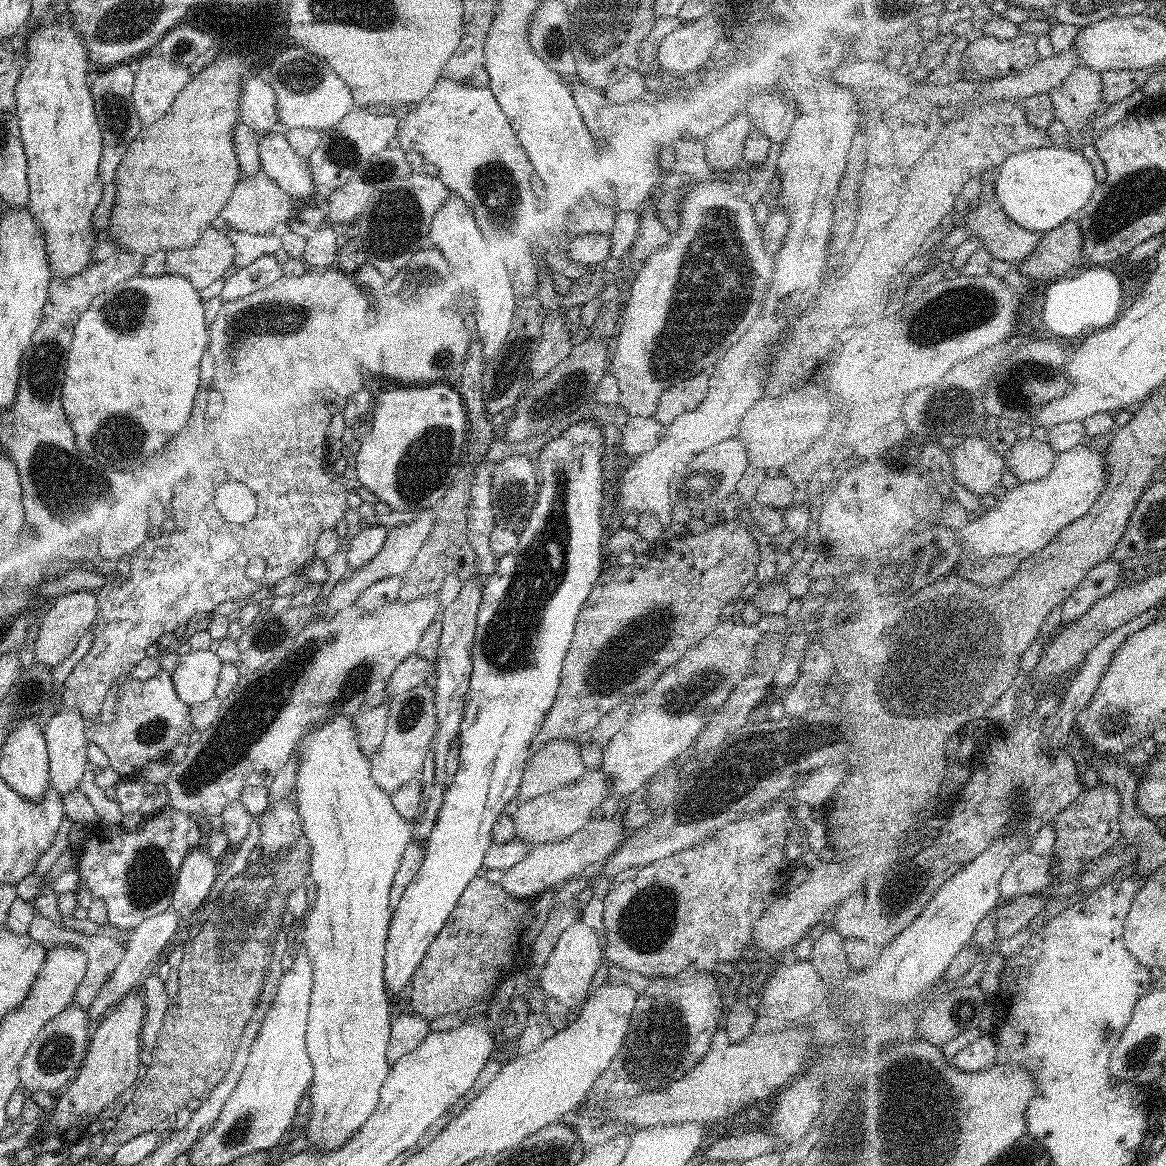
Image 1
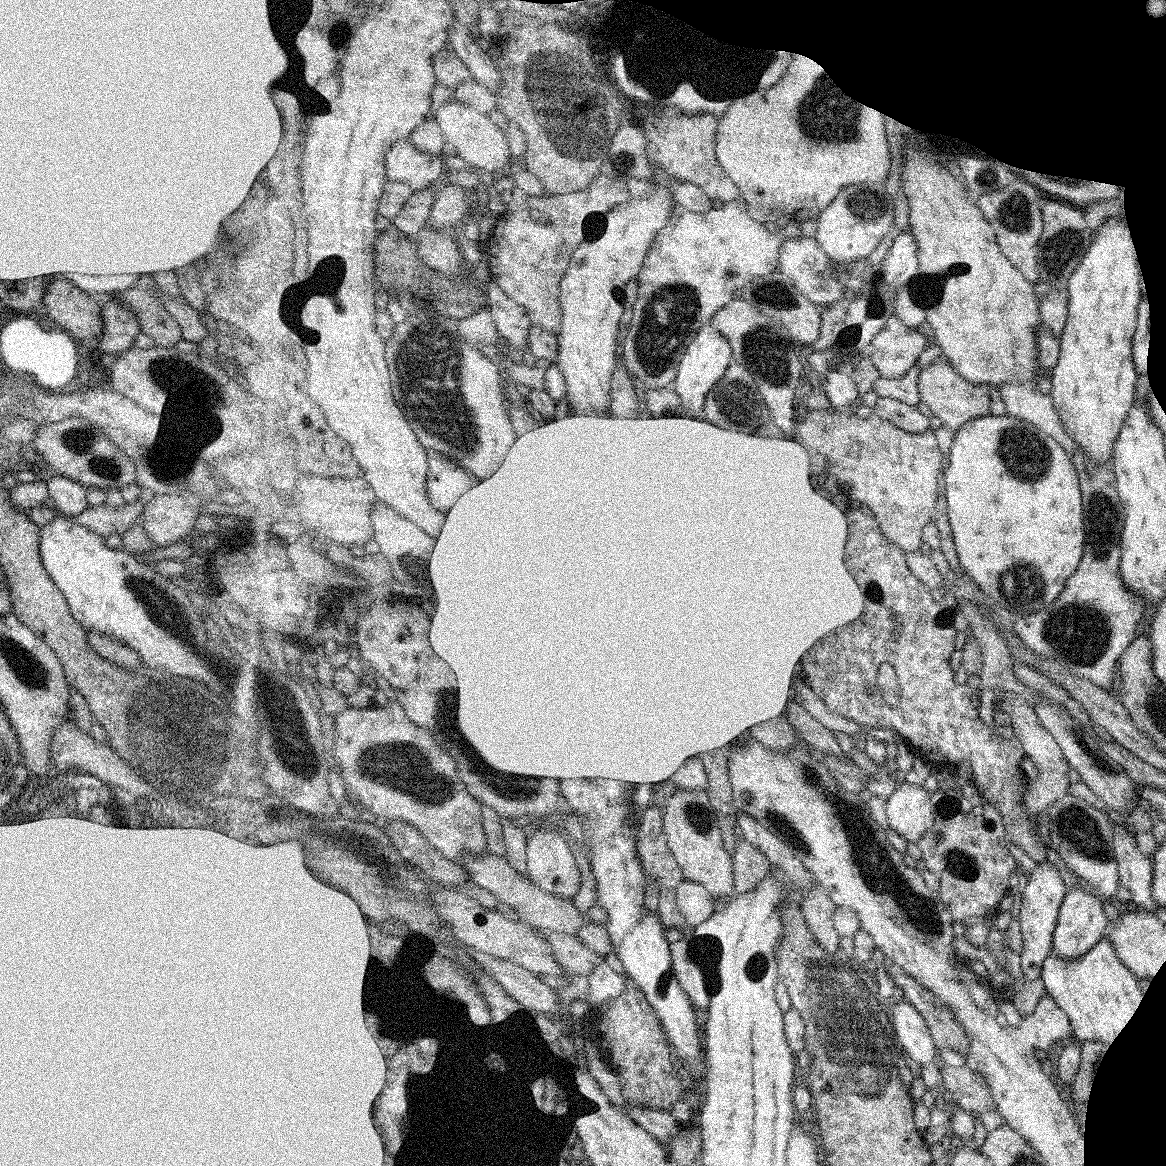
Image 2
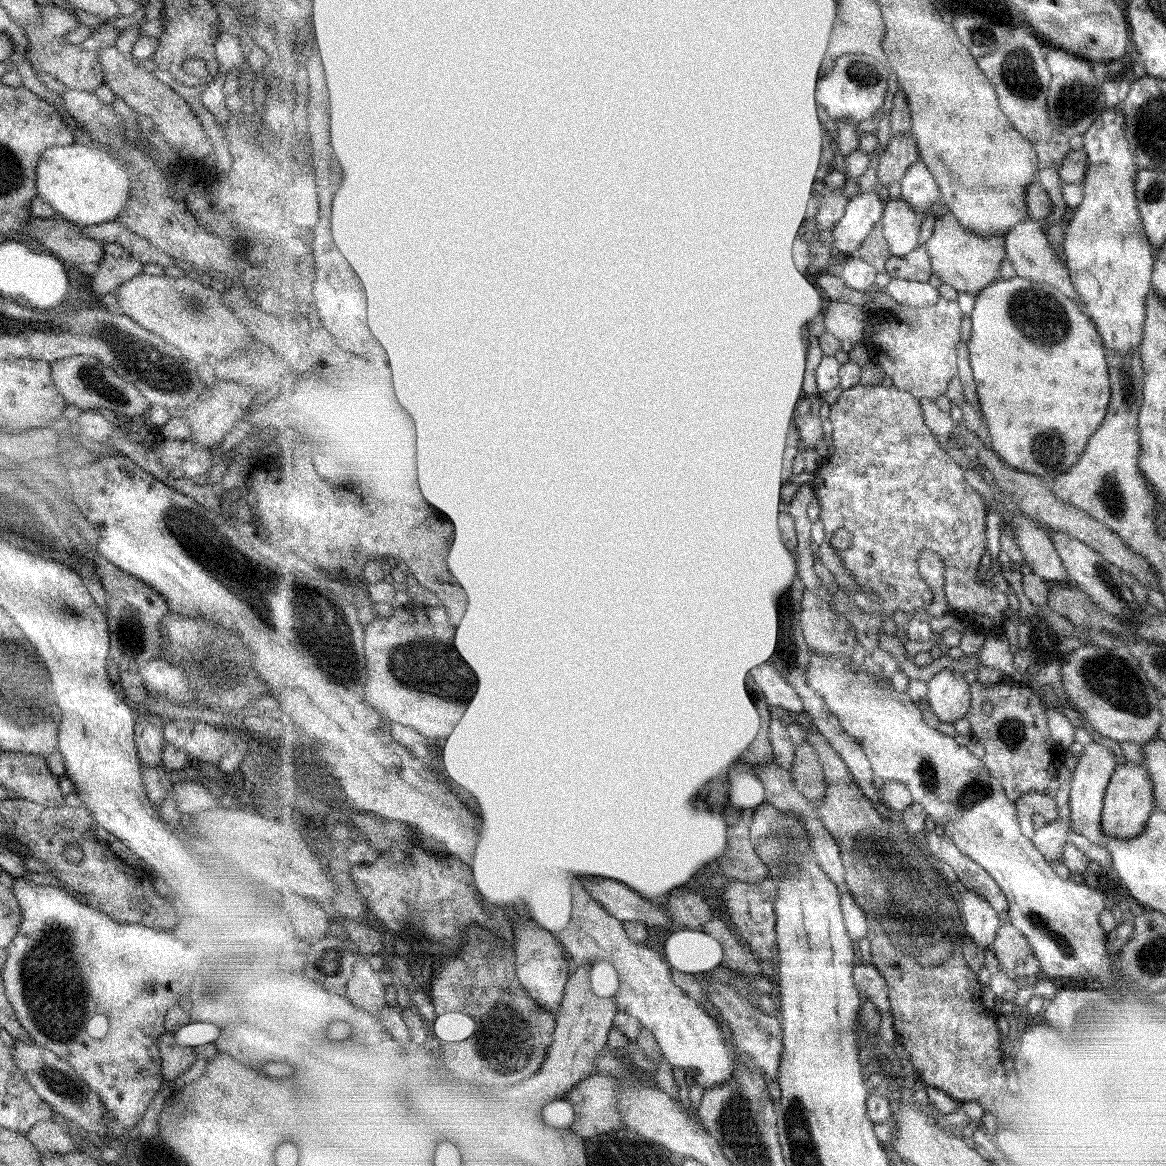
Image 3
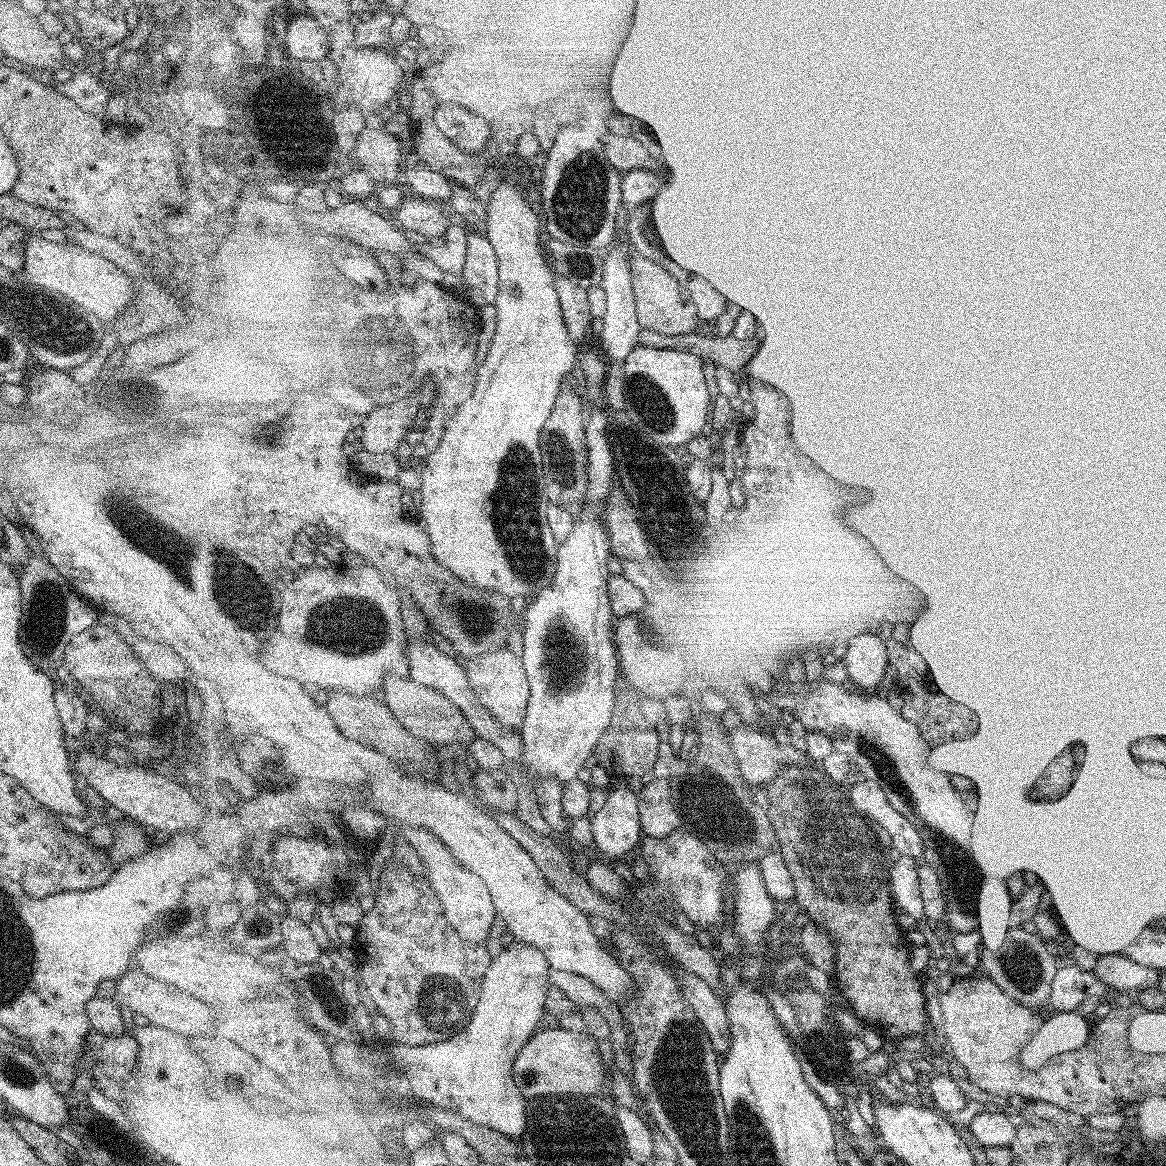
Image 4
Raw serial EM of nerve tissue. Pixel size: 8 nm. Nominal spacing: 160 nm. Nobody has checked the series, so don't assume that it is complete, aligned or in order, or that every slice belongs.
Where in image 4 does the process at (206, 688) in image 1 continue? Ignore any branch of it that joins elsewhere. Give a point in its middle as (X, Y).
(868, 660)

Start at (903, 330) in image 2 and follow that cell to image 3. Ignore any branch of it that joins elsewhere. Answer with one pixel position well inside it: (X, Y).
(904, 228)

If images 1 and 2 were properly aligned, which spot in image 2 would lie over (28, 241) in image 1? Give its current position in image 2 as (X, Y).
(1130, 392)

